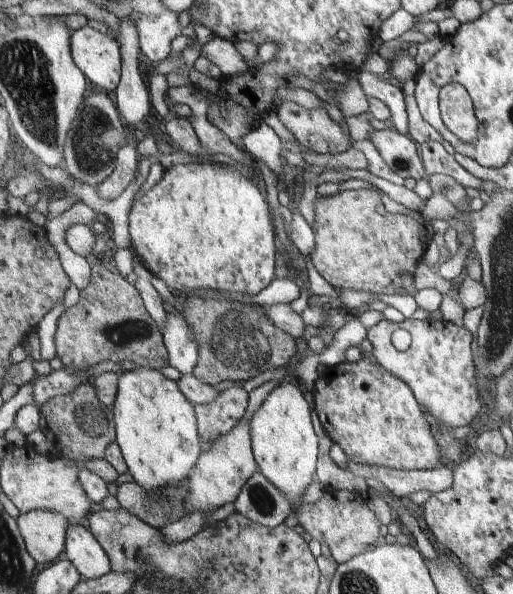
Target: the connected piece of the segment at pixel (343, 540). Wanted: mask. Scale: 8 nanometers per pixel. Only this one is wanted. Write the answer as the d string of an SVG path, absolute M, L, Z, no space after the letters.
M326 492L320 502L304 503L300 509L294 511L295 518L301 531L306 531L319 542L326 542L337 562L345 563L368 550L370 546L376 546L380 538L380 519L370 506L364 504L364 497L366 496L352 498L352 502L344 498L344 504L340 504L332 492Z

